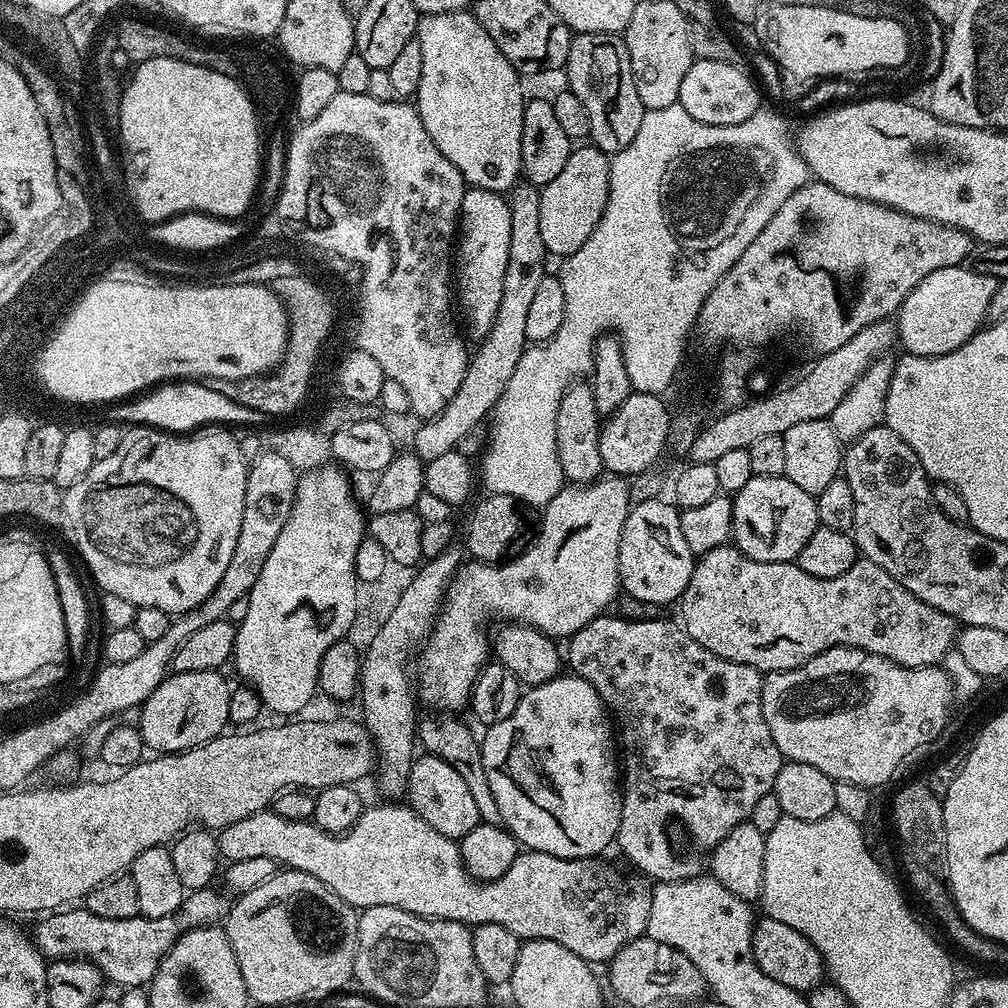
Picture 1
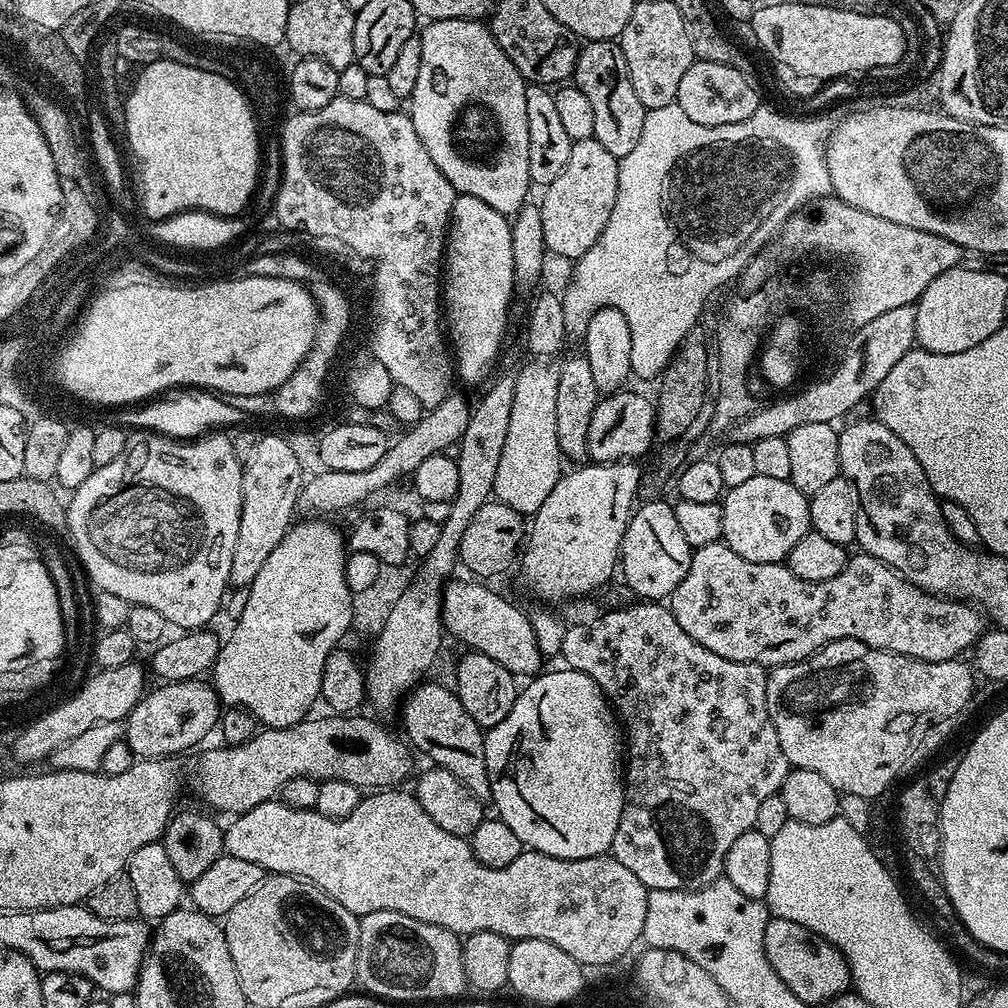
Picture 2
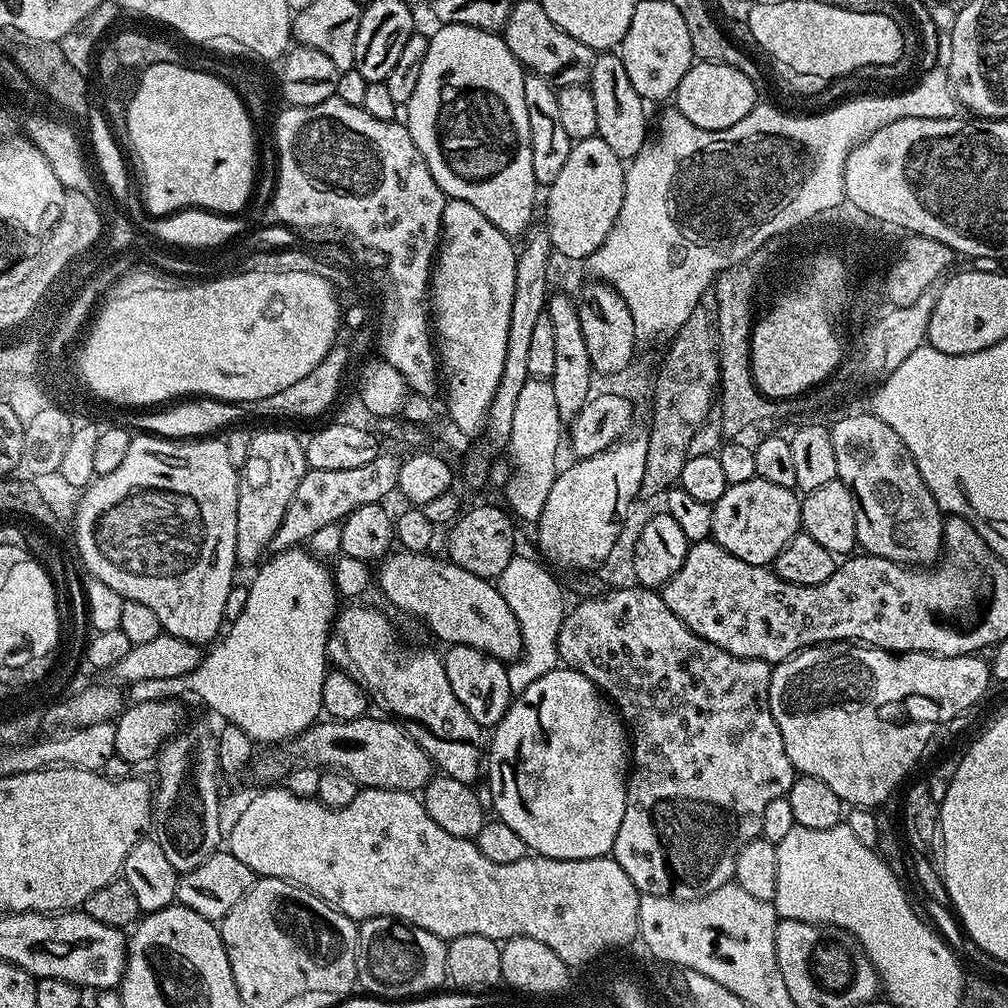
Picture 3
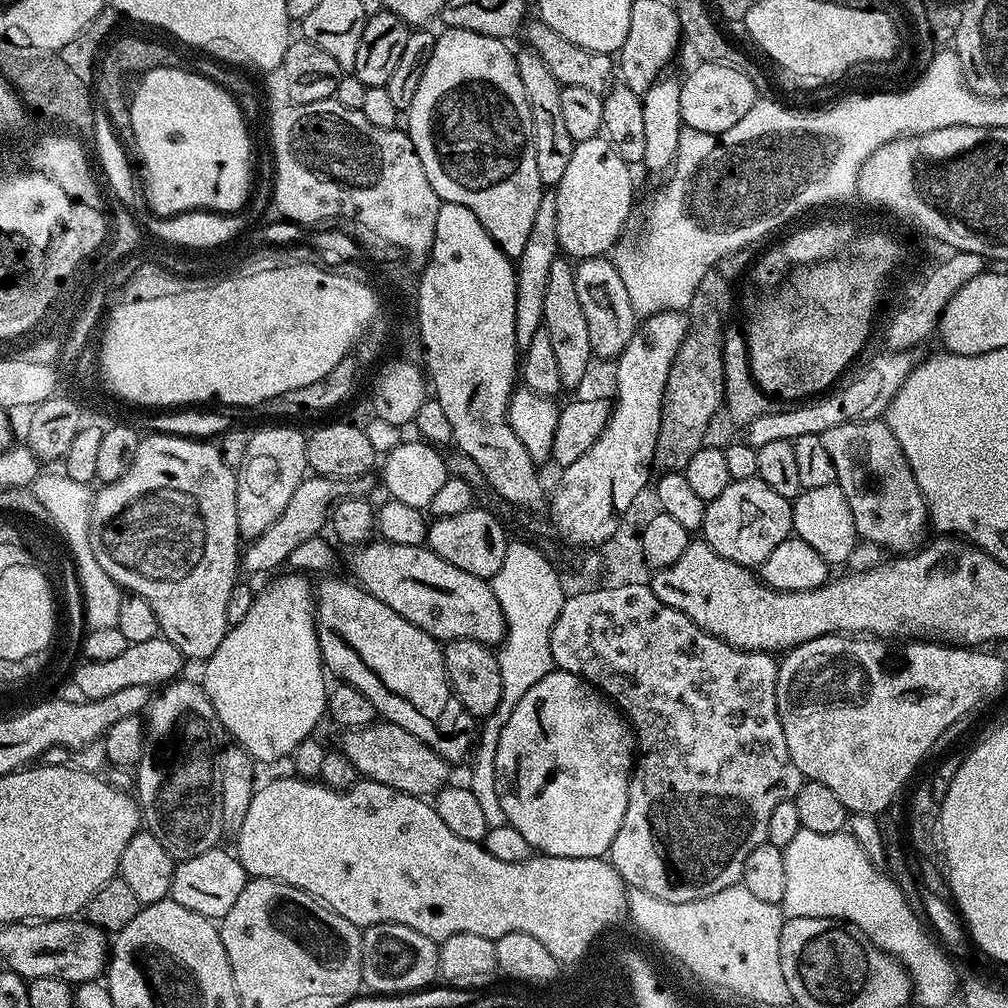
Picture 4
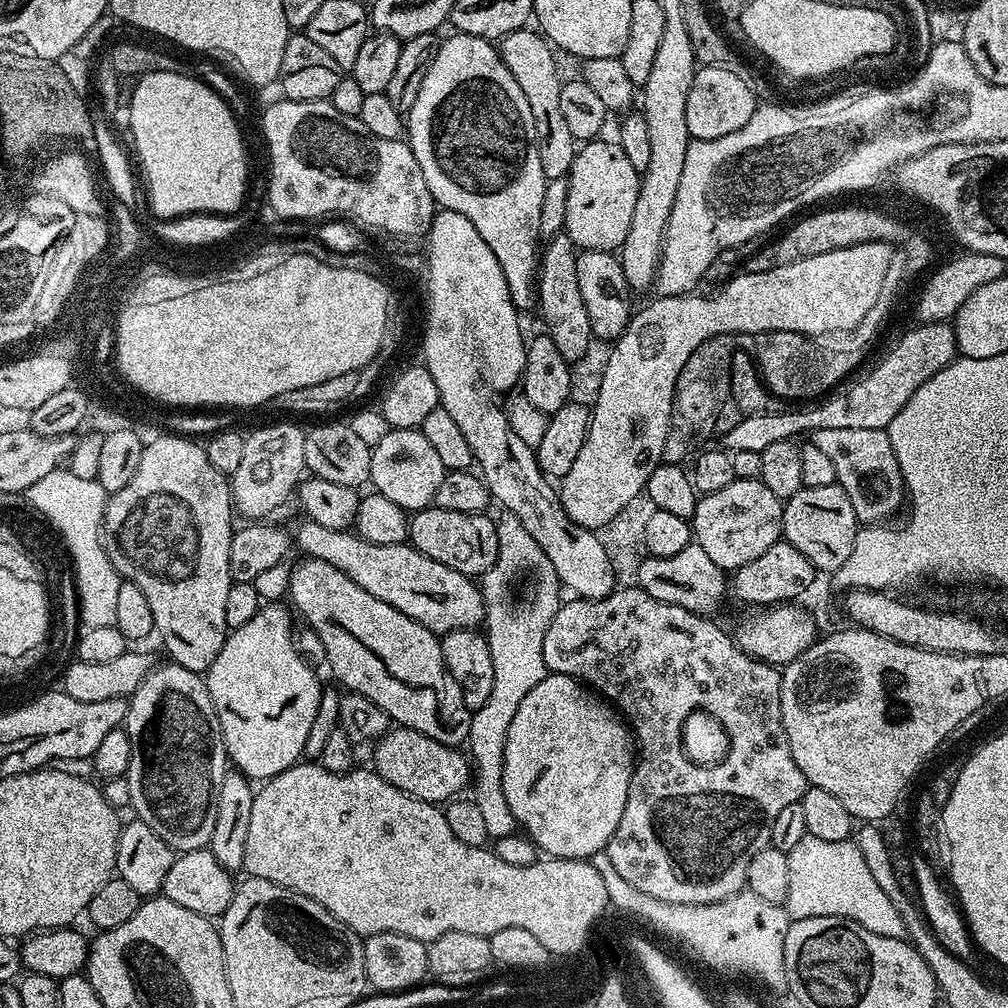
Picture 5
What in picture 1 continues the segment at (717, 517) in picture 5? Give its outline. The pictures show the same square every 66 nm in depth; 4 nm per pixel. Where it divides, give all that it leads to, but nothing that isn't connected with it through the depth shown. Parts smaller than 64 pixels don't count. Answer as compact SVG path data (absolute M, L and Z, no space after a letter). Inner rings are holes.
M752 476L742 490L731 497L732 540L741 554L758 562L795 561L796 555L810 542L810 534L821 527L816 497L794 486L785 476L762 478Z

